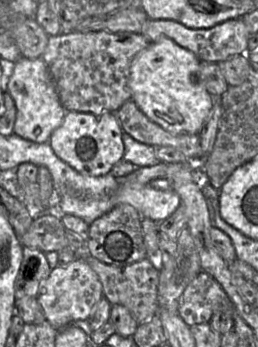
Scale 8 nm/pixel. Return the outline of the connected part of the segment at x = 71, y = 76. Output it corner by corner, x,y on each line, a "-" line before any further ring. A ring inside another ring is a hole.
73,31
50,36
42,58
66,111
95,115
116,113
132,98
128,85
132,61
136,54
150,43
141,33

